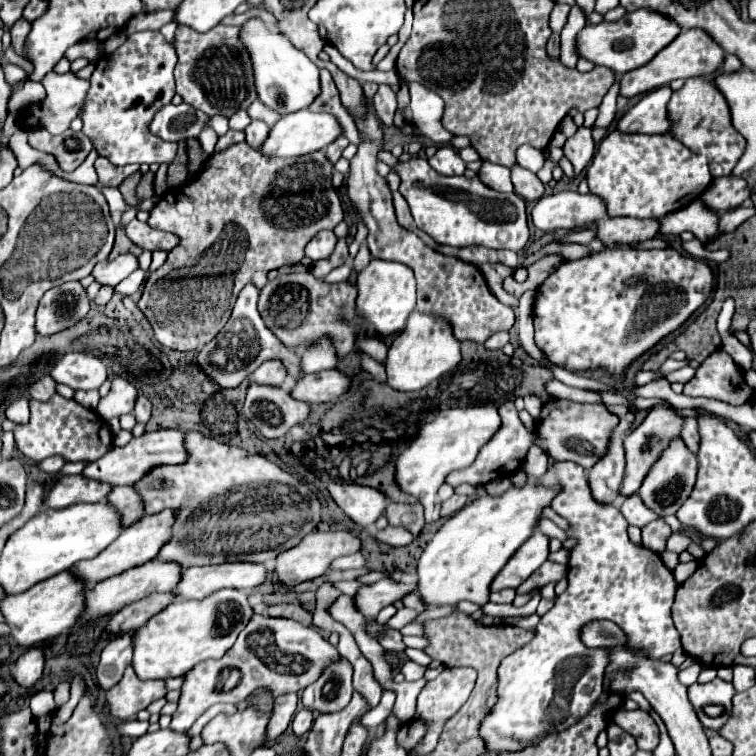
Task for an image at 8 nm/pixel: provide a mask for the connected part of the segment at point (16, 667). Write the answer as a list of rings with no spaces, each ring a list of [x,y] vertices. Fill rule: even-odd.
[[[31,647],[11,663],[11,677],[15,683],[21,687],[31,687],[41,679],[45,669],[45,649],[47,647]]]

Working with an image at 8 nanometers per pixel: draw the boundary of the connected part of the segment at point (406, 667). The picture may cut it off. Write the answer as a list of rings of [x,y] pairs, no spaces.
[[[407,661],[407,663],[404,663],[400,672],[403,673],[405,680],[407,681],[418,680],[419,677],[423,675],[423,669],[421,669],[417,663],[413,663],[413,661]]]

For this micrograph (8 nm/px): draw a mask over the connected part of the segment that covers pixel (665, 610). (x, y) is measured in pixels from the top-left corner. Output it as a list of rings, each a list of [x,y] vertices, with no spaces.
[[[551,463],[539,481],[547,487],[551,485],[561,487],[559,495],[551,501],[551,509],[563,519],[567,519],[569,529],[565,533],[577,541],[577,545],[569,551],[569,569],[567,569],[569,587],[555,599],[553,609],[541,617],[539,625],[535,627],[535,637],[531,639],[531,643],[507,655],[499,665],[497,703],[487,713],[479,729],[487,753],[521,751],[523,747],[529,747],[537,739],[541,739],[541,735],[565,731],[567,727],[579,723],[579,719],[583,719],[599,703],[599,697],[603,695],[601,677],[609,659],[603,649],[587,649],[581,643],[579,627],[585,625],[587,621],[593,619],[615,621],[627,633],[633,649],[645,649],[655,659],[681,649],[681,639],[671,619],[671,605],[677,583],[671,571],[663,565],[661,557],[629,541],[627,537],[629,523],[623,519],[623,515],[615,505],[601,505],[591,497],[587,471],[577,463]]]

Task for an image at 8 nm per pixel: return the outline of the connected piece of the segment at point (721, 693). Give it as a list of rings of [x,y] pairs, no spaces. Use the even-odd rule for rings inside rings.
[[[715,677],[709,683],[693,683],[689,687],[689,701],[691,701],[695,713],[699,715],[699,721],[705,727],[711,727],[715,731],[729,719],[729,715],[731,715],[731,697],[733,695],[735,695],[733,685],[725,683],[719,677]],[[705,705],[721,705],[723,713],[719,717],[709,717],[703,711]]]

